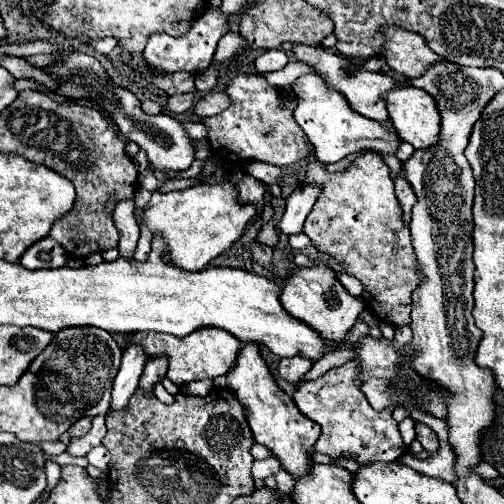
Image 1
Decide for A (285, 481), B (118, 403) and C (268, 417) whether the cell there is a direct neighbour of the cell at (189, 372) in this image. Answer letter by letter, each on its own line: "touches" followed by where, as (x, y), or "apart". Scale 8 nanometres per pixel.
A: apart
B: touches (142, 349)
C: touches (235, 359)

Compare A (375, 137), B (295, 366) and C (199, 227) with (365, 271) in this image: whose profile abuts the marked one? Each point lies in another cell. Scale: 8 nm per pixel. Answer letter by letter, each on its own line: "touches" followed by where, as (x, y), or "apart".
A: touches (369, 149)
B: apart
C: apart

